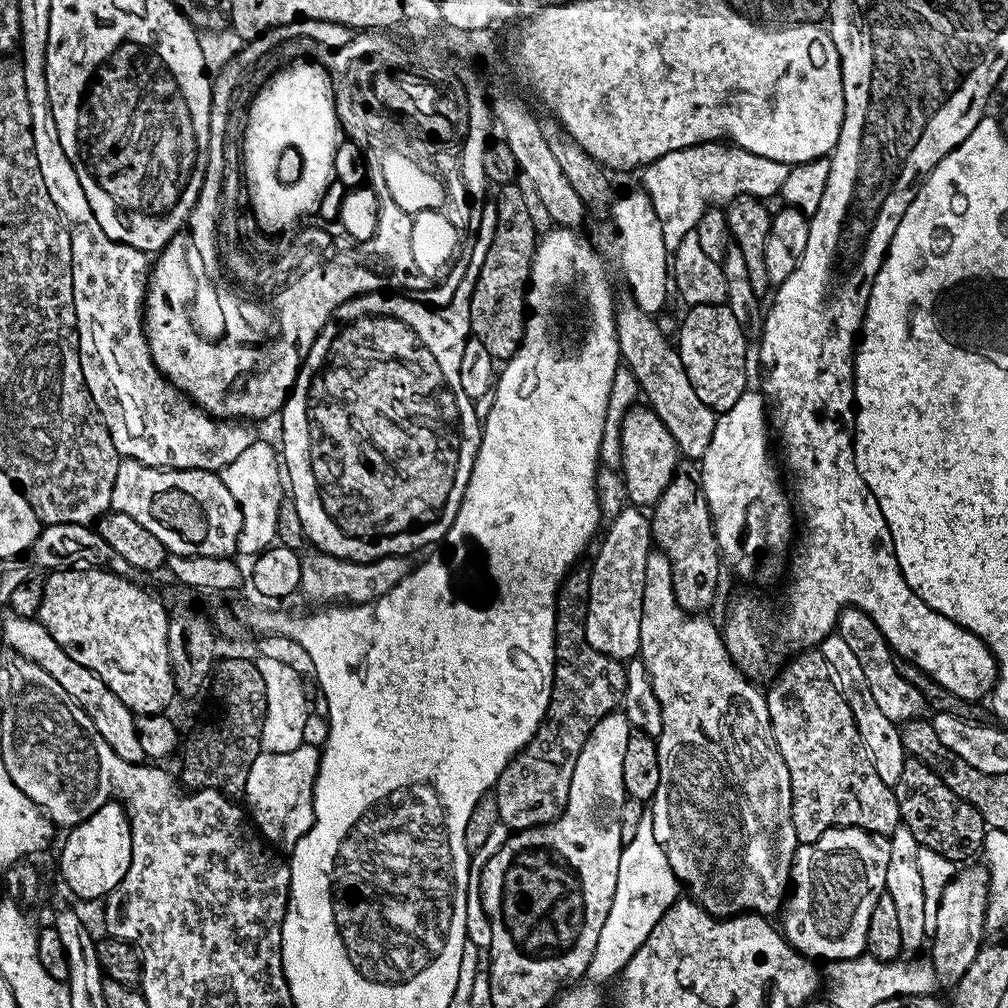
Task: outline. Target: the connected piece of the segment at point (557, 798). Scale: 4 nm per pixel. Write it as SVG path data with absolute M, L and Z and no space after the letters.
M573 567L556 593L556 669L550 685L548 709L544 720L539 730L532 735L530 743L512 757L512 761L504 767L502 774L496 779L494 795L498 802L500 823L505 824L510 830L537 828L539 824L550 824L562 815L570 798L570 778L574 778L574 766L578 762L578 754L582 754L582 746L586 746L586 738L590 738L594 726L598 726L598 722L602 722L606 714L621 707L624 698L625 665L594 650L594 646L586 642L584 615L588 609L589 569L580 567Z

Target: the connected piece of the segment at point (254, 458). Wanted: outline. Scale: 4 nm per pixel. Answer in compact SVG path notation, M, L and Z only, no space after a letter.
M258 438L253 444L246 446L246 450L242 450L242 454L234 458L234 462L221 468L218 475L226 490L234 494L238 510L242 510L242 530L238 534L236 552L255 558L277 543L278 506L286 498L286 488L282 483L282 464L278 459L277 449L275 452L264 438Z

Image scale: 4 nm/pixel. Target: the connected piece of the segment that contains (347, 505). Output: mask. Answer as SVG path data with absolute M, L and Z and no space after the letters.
M488 202L481 207L481 224L474 228L476 241L472 244L472 253L466 257L466 274L462 274L462 282L458 282L458 290L448 304L439 307L425 303L423 299L413 298L408 294L392 294L387 296L384 290L366 292L347 300L336 308L335 318L314 338L310 350L304 356L300 372L292 384L288 401L278 413L280 428L284 431L284 452L282 448L282 464L286 469L286 480L290 485L290 498L294 506L298 506L298 518L302 518L302 526L307 543L313 549L330 554L339 560L350 562L370 562L387 556L408 556L427 544L443 541L450 530L454 518L458 514L458 506L462 506L462 494L466 494L466 486L470 482L470 474L474 470L474 458L480 445L482 420L476 416L475 403L462 390L460 367L462 366L462 350L470 338L470 298L474 286L478 282L478 274L482 270L482 262L486 262L486 250L490 250L490 242L494 242L496 229L496 206Z

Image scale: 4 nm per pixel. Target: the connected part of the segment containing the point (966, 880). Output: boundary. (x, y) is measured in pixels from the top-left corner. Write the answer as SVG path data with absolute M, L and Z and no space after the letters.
M961 867L942 890L938 910L934 914L934 927L930 932L930 959L941 981L955 982L970 970L970 962L986 940L984 911L988 905L988 869Z

